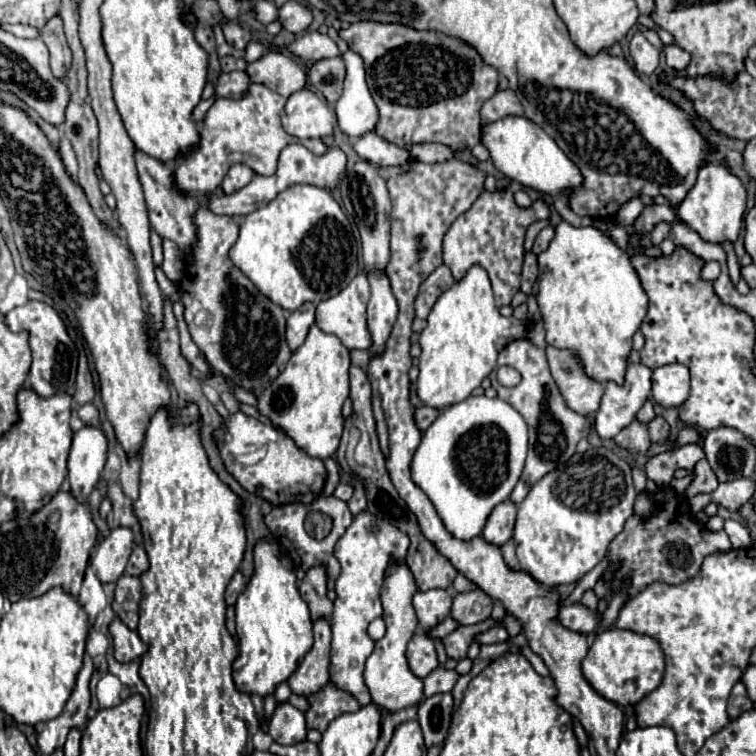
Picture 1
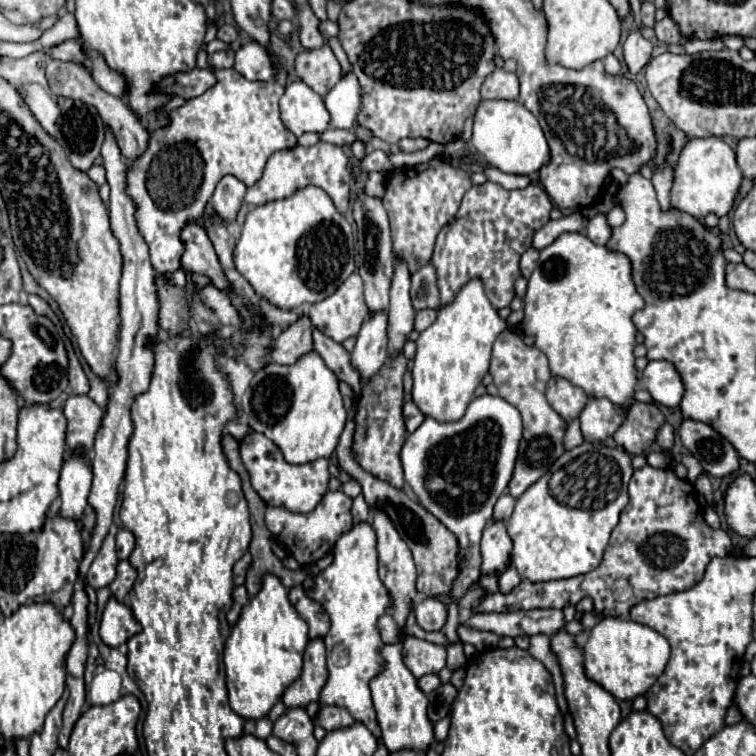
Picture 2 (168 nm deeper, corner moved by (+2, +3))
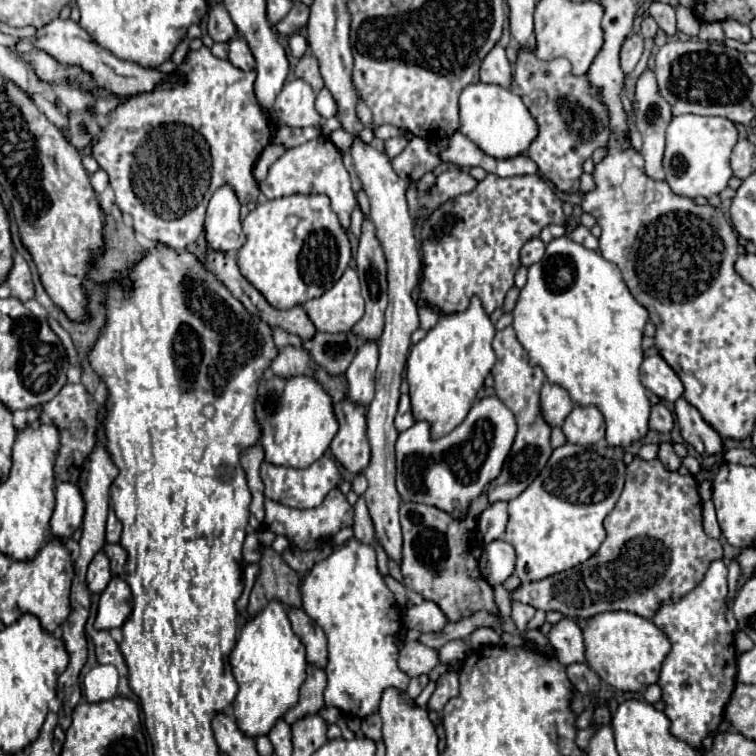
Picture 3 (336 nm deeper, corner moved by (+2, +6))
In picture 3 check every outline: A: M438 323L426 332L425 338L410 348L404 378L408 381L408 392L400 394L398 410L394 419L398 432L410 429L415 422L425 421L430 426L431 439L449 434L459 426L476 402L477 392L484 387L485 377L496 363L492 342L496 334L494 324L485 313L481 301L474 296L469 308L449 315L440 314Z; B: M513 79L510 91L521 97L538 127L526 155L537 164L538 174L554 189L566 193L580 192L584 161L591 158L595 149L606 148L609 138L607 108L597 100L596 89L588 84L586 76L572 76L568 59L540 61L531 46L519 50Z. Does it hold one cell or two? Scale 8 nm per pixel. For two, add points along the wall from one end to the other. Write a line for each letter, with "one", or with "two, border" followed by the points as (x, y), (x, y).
A: two, border (408, 393), (411, 414), (415, 421)
B: one

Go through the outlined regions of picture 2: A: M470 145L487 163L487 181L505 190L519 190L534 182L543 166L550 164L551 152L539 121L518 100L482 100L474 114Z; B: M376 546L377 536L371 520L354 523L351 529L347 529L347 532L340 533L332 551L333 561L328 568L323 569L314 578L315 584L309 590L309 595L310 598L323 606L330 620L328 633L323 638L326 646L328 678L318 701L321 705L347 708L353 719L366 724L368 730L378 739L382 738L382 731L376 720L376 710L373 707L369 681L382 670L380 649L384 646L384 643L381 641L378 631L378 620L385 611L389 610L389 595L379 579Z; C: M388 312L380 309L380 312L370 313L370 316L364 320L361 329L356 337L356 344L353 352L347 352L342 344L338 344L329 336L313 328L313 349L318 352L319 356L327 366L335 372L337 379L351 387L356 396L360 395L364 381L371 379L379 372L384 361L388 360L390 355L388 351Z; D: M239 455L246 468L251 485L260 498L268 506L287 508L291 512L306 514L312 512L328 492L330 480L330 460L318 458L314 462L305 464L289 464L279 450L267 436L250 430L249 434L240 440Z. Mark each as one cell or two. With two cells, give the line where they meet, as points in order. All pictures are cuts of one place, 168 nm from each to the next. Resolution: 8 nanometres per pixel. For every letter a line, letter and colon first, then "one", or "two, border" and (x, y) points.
A: two, border (486, 166), (496, 167), (506, 173), (527, 175), (532, 178)
B: one
C: two, border (350, 352), (350, 361), (363, 381)
D: one

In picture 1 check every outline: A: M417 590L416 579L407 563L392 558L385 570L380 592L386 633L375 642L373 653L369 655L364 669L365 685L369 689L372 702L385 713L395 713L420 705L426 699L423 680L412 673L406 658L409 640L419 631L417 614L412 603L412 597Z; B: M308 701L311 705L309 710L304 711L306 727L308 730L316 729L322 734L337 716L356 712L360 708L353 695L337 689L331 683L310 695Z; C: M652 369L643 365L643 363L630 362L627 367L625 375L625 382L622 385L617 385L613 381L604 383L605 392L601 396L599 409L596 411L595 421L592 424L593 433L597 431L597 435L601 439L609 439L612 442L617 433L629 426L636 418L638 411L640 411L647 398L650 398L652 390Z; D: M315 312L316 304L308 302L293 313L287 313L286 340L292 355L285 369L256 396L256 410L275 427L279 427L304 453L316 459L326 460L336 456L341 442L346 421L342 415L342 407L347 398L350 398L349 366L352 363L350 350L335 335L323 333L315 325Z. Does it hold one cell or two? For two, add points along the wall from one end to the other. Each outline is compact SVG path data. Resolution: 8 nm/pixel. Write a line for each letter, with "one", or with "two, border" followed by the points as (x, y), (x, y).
A: one
B: one
C: one
D: two, border (314, 323), (308, 329), (304, 340), (292, 352)

